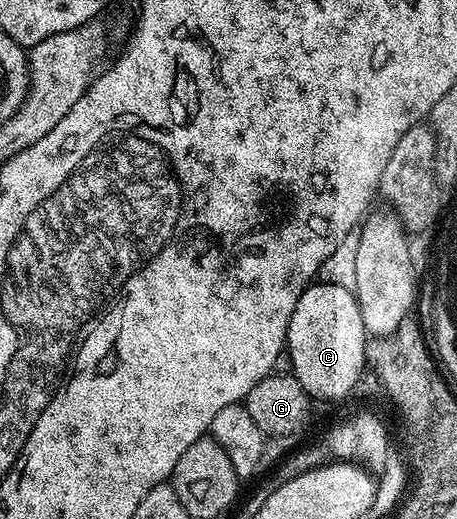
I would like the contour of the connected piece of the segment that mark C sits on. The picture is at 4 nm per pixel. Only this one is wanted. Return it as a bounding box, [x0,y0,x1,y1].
[285,283,368,401]

